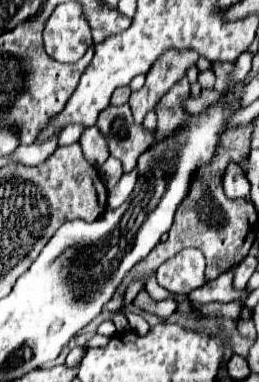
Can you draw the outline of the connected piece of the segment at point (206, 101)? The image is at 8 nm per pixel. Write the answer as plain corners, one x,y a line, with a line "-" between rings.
201,89
200,96
189,95
184,102
184,109
190,114
203,114
205,110
220,99
221,93
213,89

